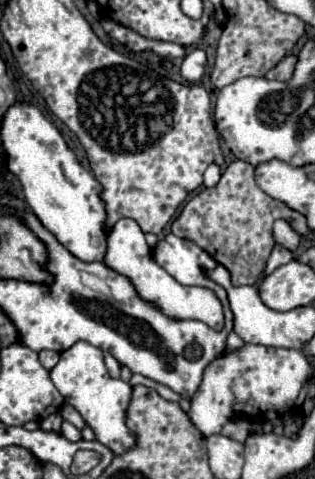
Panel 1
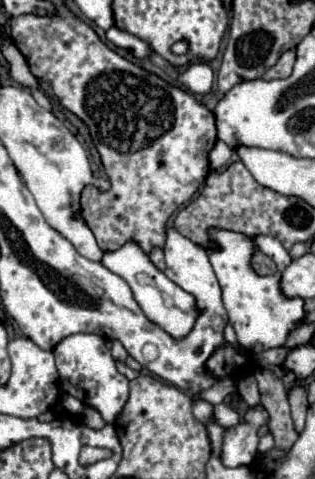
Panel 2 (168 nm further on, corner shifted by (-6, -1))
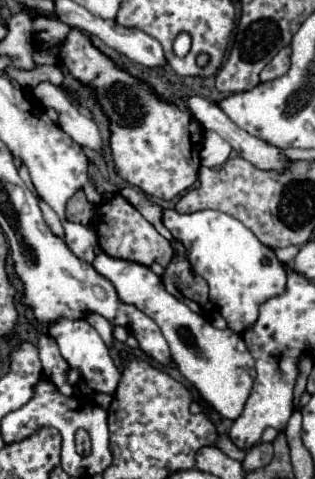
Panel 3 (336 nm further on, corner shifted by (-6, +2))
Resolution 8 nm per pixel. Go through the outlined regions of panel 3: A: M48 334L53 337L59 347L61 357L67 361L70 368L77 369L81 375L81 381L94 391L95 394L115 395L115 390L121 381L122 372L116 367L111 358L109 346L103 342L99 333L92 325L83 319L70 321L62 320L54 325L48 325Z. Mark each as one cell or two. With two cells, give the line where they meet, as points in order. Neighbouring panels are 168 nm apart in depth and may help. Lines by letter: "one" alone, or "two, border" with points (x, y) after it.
A: one

